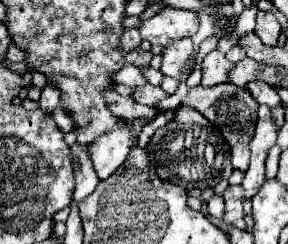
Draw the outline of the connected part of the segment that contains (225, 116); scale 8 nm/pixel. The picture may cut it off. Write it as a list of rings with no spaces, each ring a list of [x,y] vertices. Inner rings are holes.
[[[224,83],[224,85],[216,85],[216,87],[202,87],[200,85],[200,87],[190,89],[190,93],[186,95],[186,99],[182,103],[200,111],[210,123],[214,123],[220,129],[226,143],[232,147],[234,169],[240,169],[244,173],[246,165],[250,161],[248,145],[254,135],[254,121],[258,119],[258,103],[254,101],[254,97],[250,97],[248,89],[236,87],[232,83]]]

